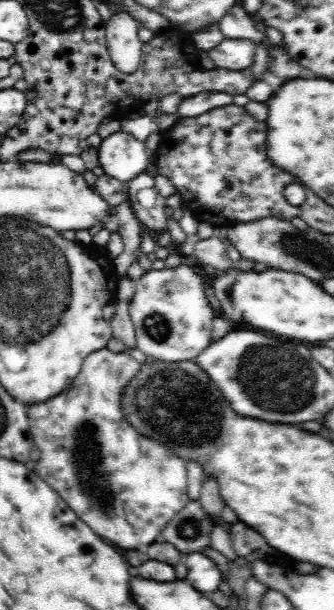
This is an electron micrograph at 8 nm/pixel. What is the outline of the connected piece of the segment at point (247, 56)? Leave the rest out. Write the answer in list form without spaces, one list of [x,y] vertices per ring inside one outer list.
[[[223,40],[219,46],[207,50],[209,58],[217,64],[217,68],[231,68],[231,70],[247,70],[253,66],[255,48],[251,40]]]

